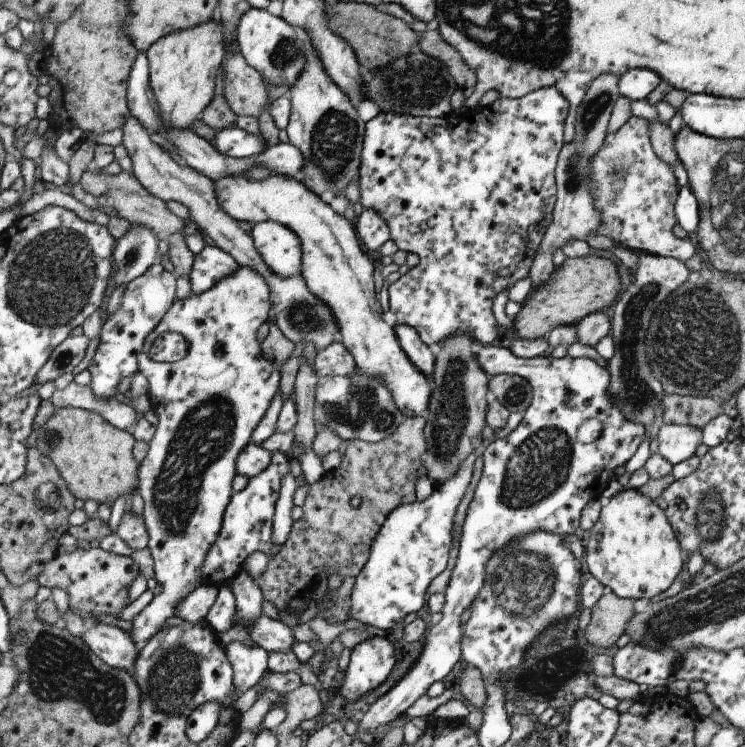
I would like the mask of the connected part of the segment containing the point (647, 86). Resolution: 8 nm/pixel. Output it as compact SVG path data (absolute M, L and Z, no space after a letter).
M629 70L619 76L617 90L621 97L629 101L644 100L659 82L659 76L651 70Z

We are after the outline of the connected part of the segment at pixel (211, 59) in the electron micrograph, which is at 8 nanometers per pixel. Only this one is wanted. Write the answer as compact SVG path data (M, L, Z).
M218 17L191 30L173 32L149 48L150 84L165 124L179 130L192 130L195 120L203 118L205 108L215 98L215 82L225 54L225 30Z

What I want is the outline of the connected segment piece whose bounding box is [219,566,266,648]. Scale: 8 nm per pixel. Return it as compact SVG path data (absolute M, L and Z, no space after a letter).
M246 566L243 572L229 583L229 586L237 598L237 619L232 630L220 634L219 642L223 648L229 646L233 640L254 644L253 638L251 638L251 626L255 624L255 620L259 616L263 616L265 596L259 588L258 582L249 576Z

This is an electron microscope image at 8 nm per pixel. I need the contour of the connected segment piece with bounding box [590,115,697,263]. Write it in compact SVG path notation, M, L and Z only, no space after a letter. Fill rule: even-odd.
M631 115L623 126L607 134L601 148L591 158L590 172L593 178L595 204L601 214L601 230L597 230L600 235L637 253L671 257L683 263L694 256L697 250L694 241L676 238L672 232L673 226L676 225L674 205L679 187L675 183L675 176L669 164L659 160L653 153L649 139L649 120Z

